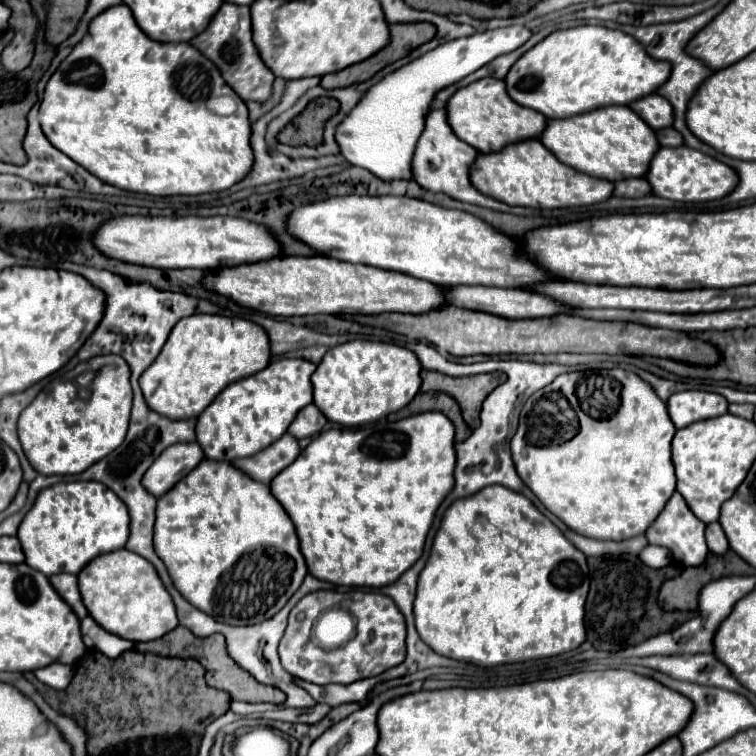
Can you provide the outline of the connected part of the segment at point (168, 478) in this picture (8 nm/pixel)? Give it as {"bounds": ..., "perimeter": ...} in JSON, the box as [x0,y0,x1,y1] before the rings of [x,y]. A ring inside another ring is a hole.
{"bounds":[143,443,205,497],"perimeter":[[[175,443],[175,445],[171,445],[169,449],[165,449],[165,453],[161,453],[161,457],[157,457],[157,461],[143,475],[145,489],[151,495],[161,497],[181,477],[185,477],[185,473],[195,469],[195,465],[203,457],[205,455],[197,443]]]}

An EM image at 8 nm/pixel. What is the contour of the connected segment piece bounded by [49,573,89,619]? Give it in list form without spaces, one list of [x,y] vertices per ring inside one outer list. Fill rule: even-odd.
[[[57,573],[51,579],[51,585],[57,589],[57,593],[71,605],[71,609],[77,613],[79,619],[87,617],[87,607],[81,601],[81,593],[79,593],[79,585],[77,585],[77,575],[71,573]]]

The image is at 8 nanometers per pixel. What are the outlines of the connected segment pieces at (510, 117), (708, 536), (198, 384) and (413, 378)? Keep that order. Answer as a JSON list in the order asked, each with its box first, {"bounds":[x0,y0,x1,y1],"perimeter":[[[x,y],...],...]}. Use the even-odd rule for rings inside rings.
[{"bounds":[447,77,547,153],"perimeter":[[[493,77],[475,81],[475,83],[459,89],[449,99],[447,113],[449,113],[449,125],[453,127],[455,135],[459,139],[463,139],[465,143],[473,145],[481,153],[501,151],[503,147],[525,141],[525,139],[537,139],[547,127],[545,115],[537,113],[535,109],[517,105],[509,97],[505,83],[501,79],[493,79]]]},{"bounds":[705,521,729,555],"perimeter":[[[717,521],[709,523],[707,529],[705,529],[705,541],[707,541],[707,547],[711,553],[715,555],[723,555],[727,549],[729,549],[729,541],[721,529],[721,525]]]},{"bounds":[141,315,271,419],"perimeter":[[[193,315],[181,319],[153,365],[141,375],[141,389],[149,409],[169,419],[197,417],[227,385],[255,375],[271,361],[265,329],[241,317]]]},{"bounds":[313,341,421,427],"perimeter":[[[349,341],[331,347],[313,373],[313,395],[319,411],[335,423],[355,427],[373,423],[403,409],[421,387],[421,363],[405,347],[383,341]]]}]

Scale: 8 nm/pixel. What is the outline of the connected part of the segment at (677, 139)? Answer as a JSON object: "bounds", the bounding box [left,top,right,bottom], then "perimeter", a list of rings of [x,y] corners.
{"bounds":[657,127,683,147],"perimeter":[[[673,127],[657,131],[657,137],[659,137],[661,147],[679,147],[679,145],[683,145],[683,135],[679,131],[675,131]]]}

